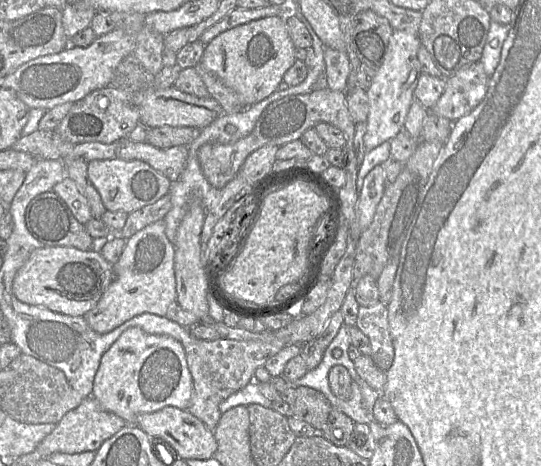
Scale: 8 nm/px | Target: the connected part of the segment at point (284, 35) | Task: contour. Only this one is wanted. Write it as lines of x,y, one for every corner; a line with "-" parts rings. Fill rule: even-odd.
271,16
236,26
216,36
206,44
200,64
235,91
245,107
250,107
277,91
284,74
296,60
294,51
295,46
289,36
285,21
278,16

